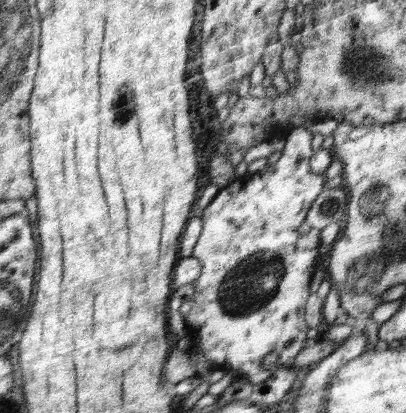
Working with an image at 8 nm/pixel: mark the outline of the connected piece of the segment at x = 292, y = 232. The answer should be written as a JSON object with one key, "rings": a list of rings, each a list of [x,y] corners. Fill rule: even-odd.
{"rings":[[[299,126],[296,128],[292,127],[289,133],[289,136],[287,137],[285,141],[285,146],[281,150],[281,157],[278,159],[278,161],[276,161],[275,163],[271,165],[270,164],[267,165],[263,171],[258,172],[257,174],[253,174],[253,175],[247,174],[241,180],[235,180],[229,186],[224,187],[223,189],[219,190],[218,194],[214,197],[214,200],[212,200],[210,204],[207,207],[205,207],[205,209],[203,210],[203,214],[200,216],[201,219],[203,220],[202,232],[200,233],[200,236],[198,237],[196,246],[194,247],[194,250],[193,250],[193,255],[192,255],[193,257],[196,257],[202,263],[202,273],[199,274],[199,277],[194,281],[195,289],[192,292],[192,296],[189,298],[189,300],[183,302],[183,305],[181,305],[181,315],[185,318],[185,321],[186,321],[187,337],[189,337],[193,342],[191,351],[188,352],[189,361],[191,361],[191,365],[193,365],[195,369],[197,369],[197,364],[199,360],[207,361],[212,370],[221,370],[226,373],[229,371],[235,371],[236,373],[238,373],[239,376],[241,376],[243,379],[245,378],[245,380],[248,381],[249,383],[258,384],[258,383],[261,383],[262,381],[265,381],[266,379],[269,379],[271,375],[276,374],[277,371],[281,370],[283,366],[291,365],[291,363],[293,363],[293,360],[298,356],[298,353],[303,350],[303,345],[305,345],[303,341],[305,341],[305,335],[307,335],[307,333],[305,333],[305,331],[307,331],[307,325],[305,325],[303,309],[305,309],[305,303],[308,302],[307,297],[309,297],[309,285],[311,285],[312,276],[316,271],[315,264],[317,263],[317,261],[321,261],[322,264],[324,263],[324,254],[323,254],[323,240],[322,240],[322,235],[320,234],[320,232],[315,231],[315,230],[310,230],[307,234],[302,235],[301,227],[303,227],[303,223],[305,223],[306,221],[306,215],[309,213],[310,207],[316,201],[318,195],[321,194],[322,191],[326,189],[327,183],[331,183],[331,179],[327,178],[326,173],[325,174],[311,173],[310,157],[311,157],[311,154],[313,153],[313,150],[311,149],[312,138],[313,138],[313,133],[310,132],[307,128],[304,128],[303,126]],[[271,353],[278,354],[280,356],[279,360],[277,361],[277,363],[274,365],[273,368],[265,369],[263,368],[263,362],[264,362],[265,356]]]}

